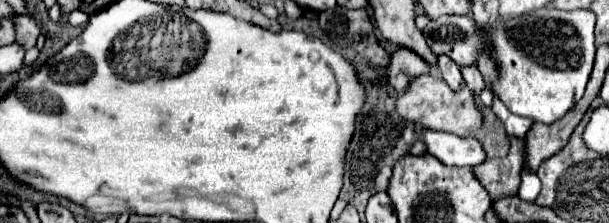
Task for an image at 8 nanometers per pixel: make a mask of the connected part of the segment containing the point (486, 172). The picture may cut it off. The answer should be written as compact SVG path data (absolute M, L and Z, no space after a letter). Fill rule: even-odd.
M510 138L510 154L506 158L484 160L474 166L474 174L480 184L486 186L492 200L502 196L512 196L520 186L520 170L522 170L522 142L518 138Z

